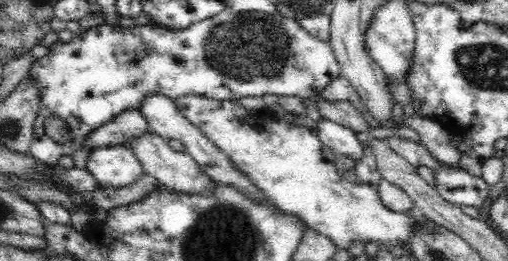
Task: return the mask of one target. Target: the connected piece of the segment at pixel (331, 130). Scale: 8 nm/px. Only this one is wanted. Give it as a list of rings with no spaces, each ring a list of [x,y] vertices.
[[[321,116],[316,121],[315,132],[318,133],[319,140],[335,154],[349,155],[355,161],[361,159],[362,143],[357,140],[353,130]]]

